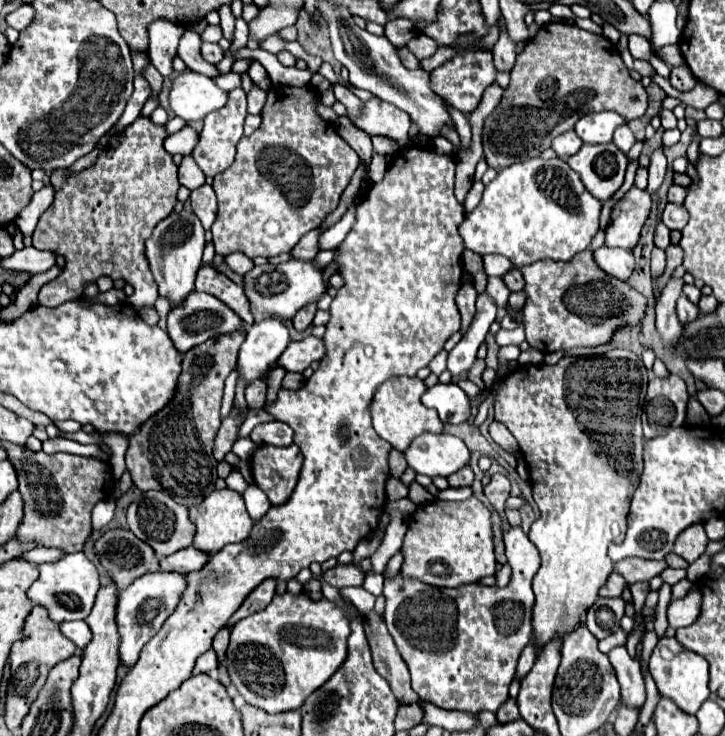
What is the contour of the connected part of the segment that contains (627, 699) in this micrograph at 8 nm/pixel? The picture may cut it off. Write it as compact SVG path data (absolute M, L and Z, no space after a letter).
M625 647L609 651L609 657L621 685L621 703L629 709L641 709L645 703L645 679L641 675L639 661L631 659Z

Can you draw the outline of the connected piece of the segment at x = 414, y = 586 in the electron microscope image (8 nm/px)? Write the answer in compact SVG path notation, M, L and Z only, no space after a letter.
M511 527L503 539L507 563L511 565L511 583L503 589L485 587L479 583L455 589L439 589L417 579L405 579L401 575L385 579L383 595L387 599L387 607L383 619L397 645L397 651L409 667L413 691L419 695L419 699L429 701L441 709L463 713L479 713L487 709L495 713L509 697L509 683L517 671L519 655L531 639L531 607L535 605L531 581L539 571L539 551L521 527Z

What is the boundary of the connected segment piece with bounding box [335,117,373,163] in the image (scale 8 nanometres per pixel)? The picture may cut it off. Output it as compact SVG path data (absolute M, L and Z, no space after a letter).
M339 117L335 121L335 127L337 127L337 133L357 151L357 155L369 163L371 161L371 153L373 153L373 145L371 145L371 137L365 133L365 131L359 131L349 117Z

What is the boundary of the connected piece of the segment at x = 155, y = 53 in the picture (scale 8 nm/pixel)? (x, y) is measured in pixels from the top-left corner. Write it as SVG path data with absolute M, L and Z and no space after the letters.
M157 19L151 23L149 31L149 57L151 63L157 67L157 71L167 77L173 71L173 57L177 53L179 37L183 35L183 25L179 23L167 23L167 19Z

